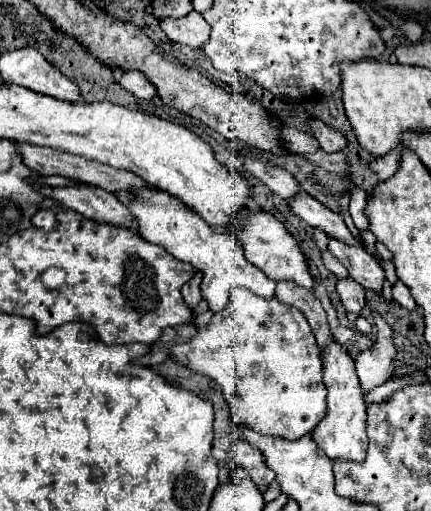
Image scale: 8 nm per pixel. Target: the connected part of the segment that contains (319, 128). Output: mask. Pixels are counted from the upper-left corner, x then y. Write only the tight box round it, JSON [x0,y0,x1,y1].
[310,120,348,152]

